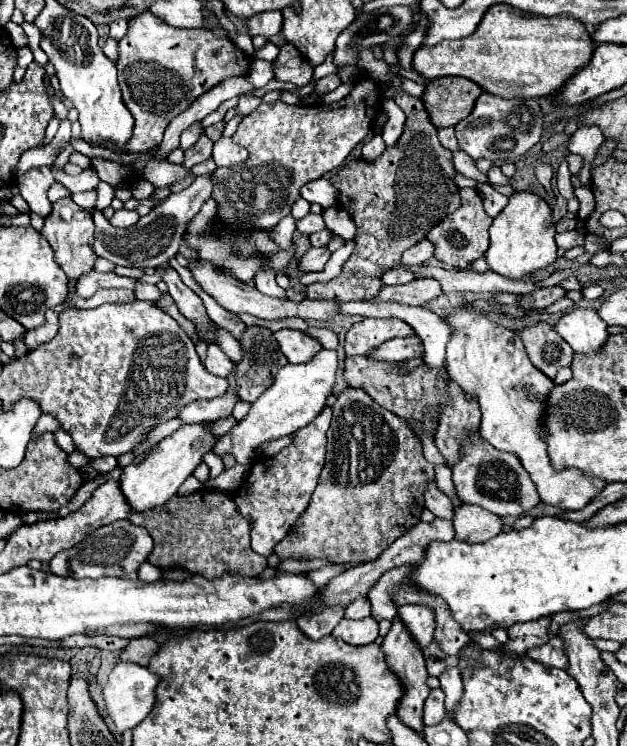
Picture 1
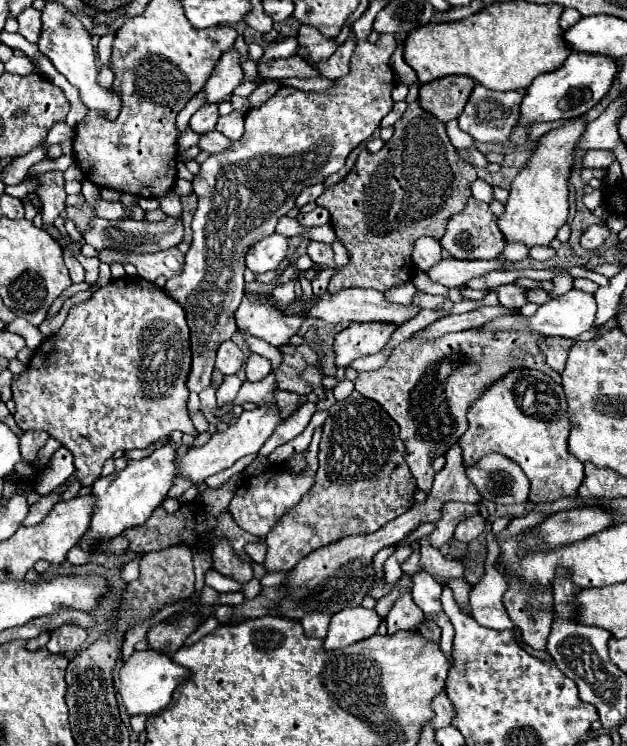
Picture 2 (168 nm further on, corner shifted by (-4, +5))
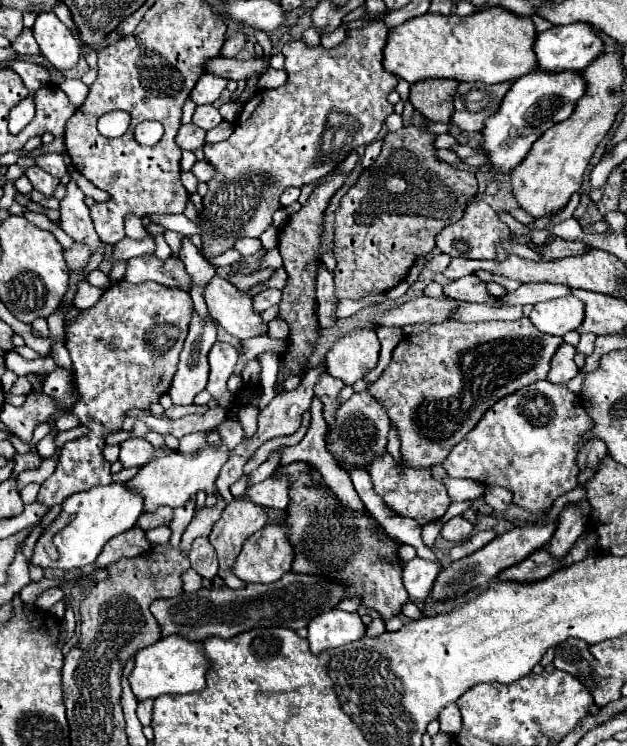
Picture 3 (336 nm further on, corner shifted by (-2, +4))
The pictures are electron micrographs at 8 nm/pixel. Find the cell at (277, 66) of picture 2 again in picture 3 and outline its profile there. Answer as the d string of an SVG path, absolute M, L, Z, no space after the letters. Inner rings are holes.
M216 56L212 60L206 60L202 68L206 74L222 76L226 80L246 80L254 74L262 74L268 66L264 64L264 60L236 60L236 58Z

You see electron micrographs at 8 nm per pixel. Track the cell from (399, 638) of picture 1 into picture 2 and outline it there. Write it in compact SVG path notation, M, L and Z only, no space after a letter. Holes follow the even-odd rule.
M402 595L392 611L386 615L388 633L394 631L418 631L418 625L424 621L424 613L412 601L412 595Z

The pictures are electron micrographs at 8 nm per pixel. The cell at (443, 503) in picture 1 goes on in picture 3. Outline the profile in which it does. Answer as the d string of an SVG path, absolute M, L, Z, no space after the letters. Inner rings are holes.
M528 318L514 322L456 322L430 326L420 334L402 338L392 352L392 362L384 374L368 388L370 394L384 402L388 416L398 426L402 440L400 452L410 466L442 464L450 450L480 422L488 408L504 396L522 390L538 380L546 380L550 360L560 348L562 338L540 332Z

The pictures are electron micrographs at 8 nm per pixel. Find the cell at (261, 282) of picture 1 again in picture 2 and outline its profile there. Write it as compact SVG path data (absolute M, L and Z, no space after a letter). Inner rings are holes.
M272 233L270 237L256 243L256 247L252 247L252 251L248 251L246 267L254 275L266 273L270 269L278 269L282 259L288 255L288 249L290 249L290 237Z

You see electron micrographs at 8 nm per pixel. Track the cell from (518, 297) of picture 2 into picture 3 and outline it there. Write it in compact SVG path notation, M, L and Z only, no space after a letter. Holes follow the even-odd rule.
M470 274L470 276L462 276L446 286L442 286L444 294L454 298L454 300L466 300L466 302L492 302L492 296L486 290L486 284Z

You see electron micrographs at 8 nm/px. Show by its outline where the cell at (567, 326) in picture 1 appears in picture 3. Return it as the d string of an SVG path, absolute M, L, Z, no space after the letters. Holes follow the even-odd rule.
M564 296L556 300L546 300L534 306L530 314L532 324L544 334L564 336L576 330L584 320L584 304L574 296Z

